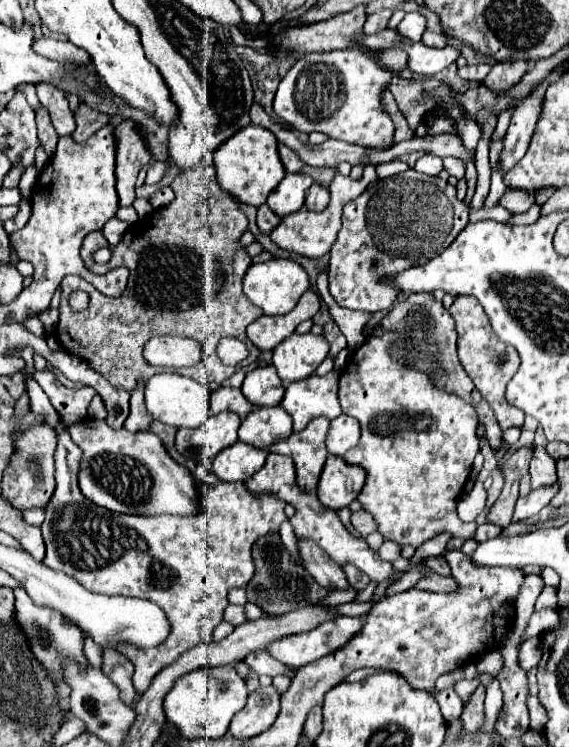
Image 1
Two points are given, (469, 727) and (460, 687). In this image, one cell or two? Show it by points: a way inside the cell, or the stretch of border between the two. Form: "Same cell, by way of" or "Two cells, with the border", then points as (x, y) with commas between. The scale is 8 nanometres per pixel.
Two cells, with the border (465, 702), (468, 702), (468, 699), (472, 696), (472, 693), (474, 693), (474, 691), (478, 688), (479, 684)

